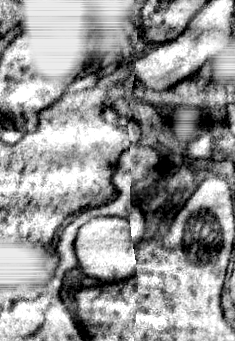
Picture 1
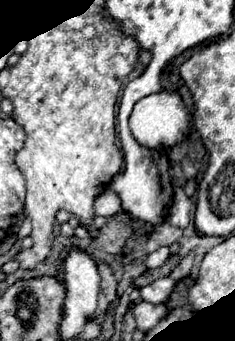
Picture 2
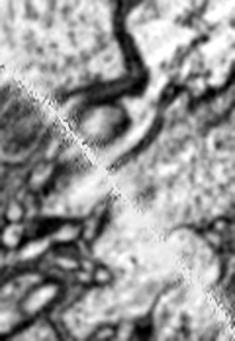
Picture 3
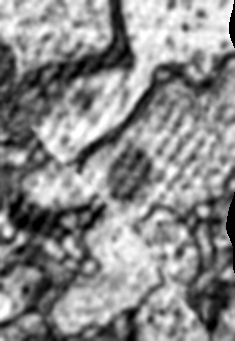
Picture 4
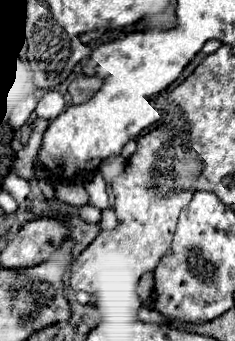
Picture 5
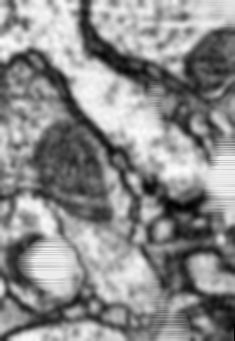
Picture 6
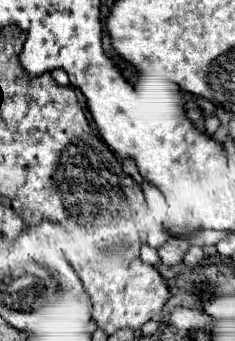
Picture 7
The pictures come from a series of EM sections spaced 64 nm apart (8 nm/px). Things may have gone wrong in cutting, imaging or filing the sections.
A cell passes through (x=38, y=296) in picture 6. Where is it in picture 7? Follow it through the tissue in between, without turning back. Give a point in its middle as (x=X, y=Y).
(x=29, y=286)

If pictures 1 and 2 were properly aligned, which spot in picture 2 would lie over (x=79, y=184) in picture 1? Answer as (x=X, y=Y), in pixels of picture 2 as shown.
(x=94, y=146)

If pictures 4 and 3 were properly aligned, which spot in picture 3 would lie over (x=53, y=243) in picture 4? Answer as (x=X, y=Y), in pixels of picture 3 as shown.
(x=55, y=254)

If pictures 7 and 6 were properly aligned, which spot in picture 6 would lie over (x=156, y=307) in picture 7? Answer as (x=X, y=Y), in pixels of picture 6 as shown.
(x=157, y=300)

